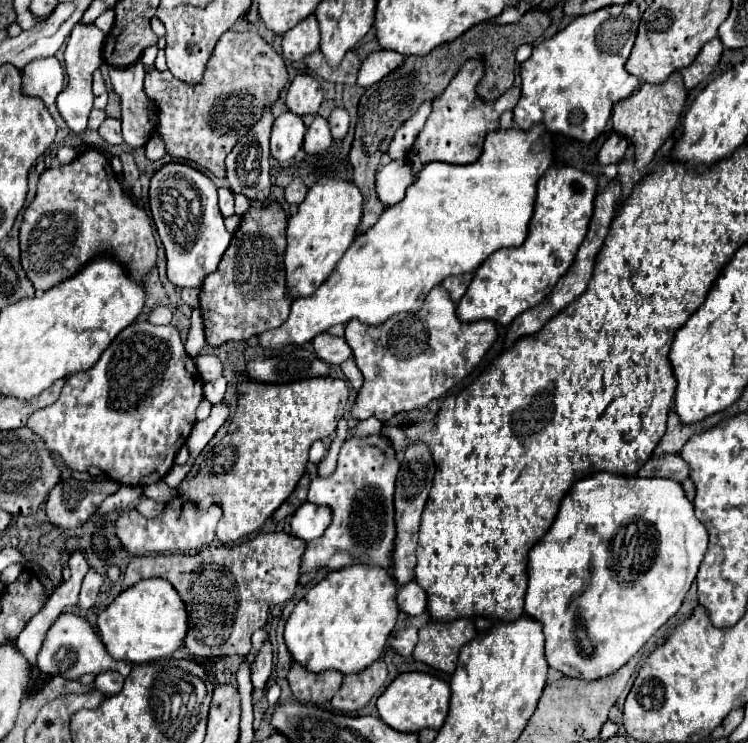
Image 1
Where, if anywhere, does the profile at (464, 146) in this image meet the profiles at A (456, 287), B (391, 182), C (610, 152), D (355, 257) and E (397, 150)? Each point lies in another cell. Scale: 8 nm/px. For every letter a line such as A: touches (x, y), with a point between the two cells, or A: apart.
A: apart
B: touches (410, 167)
C: apart
D: touches (461, 164)
E: touches (419, 131)

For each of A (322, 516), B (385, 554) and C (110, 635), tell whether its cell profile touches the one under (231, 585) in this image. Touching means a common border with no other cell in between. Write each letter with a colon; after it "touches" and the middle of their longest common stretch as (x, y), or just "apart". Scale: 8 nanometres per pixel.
A: touches (298, 537)
B: touches (301, 558)
C: touches (179, 596)

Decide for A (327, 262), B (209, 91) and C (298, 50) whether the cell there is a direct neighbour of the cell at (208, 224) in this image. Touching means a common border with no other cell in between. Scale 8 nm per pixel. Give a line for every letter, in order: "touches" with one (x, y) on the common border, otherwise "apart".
A: apart
B: touches (181, 162)
C: apart

